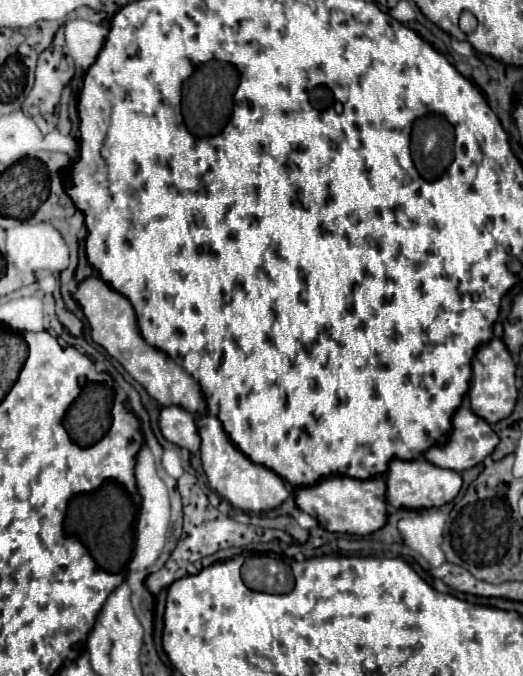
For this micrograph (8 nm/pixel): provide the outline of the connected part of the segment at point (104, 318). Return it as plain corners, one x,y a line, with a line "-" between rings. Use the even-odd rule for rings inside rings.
89,276
83,282
79,282
77,290
71,292
73,300
81,306
89,326
91,326
91,338
95,344
103,346
111,358
115,358
145,390
151,398
155,398
161,406
181,406
191,414
205,414
205,398
201,394
201,388
197,380
193,380
191,374
183,370
173,358
163,354
161,350
155,350
149,346
137,328
133,306
127,298
113,292
99,276

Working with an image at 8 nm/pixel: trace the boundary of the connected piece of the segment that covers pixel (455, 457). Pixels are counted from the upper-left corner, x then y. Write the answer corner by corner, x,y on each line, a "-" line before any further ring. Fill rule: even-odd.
465,402
463,406
457,408
457,412
451,418
451,432
447,436
447,442
443,446
431,446
423,456
439,468
449,468
449,470
455,470
455,472
463,472
463,470
479,464
485,456
489,456
497,444
499,444
499,436
493,432
493,428
483,418
475,416
471,412
469,404

